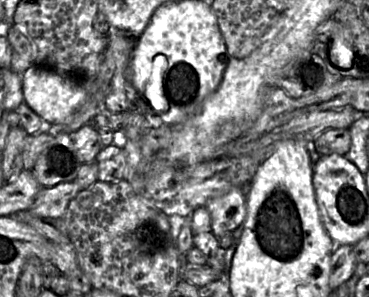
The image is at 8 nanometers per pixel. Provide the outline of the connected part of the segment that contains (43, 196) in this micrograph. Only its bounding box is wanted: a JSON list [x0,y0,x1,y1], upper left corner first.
[28,182,81,218]

